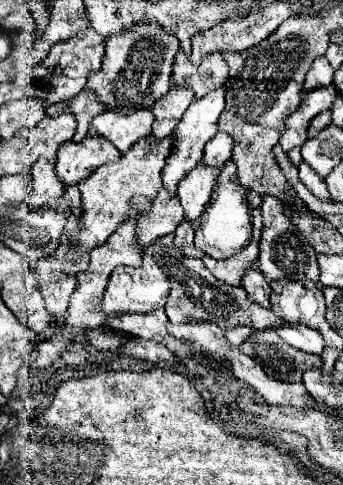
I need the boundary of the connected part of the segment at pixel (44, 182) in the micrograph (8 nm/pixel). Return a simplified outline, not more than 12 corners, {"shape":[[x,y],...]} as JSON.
{"shape":[[38,159],[32,167],[32,209],[60,199],[64,185],[54,163]]}

